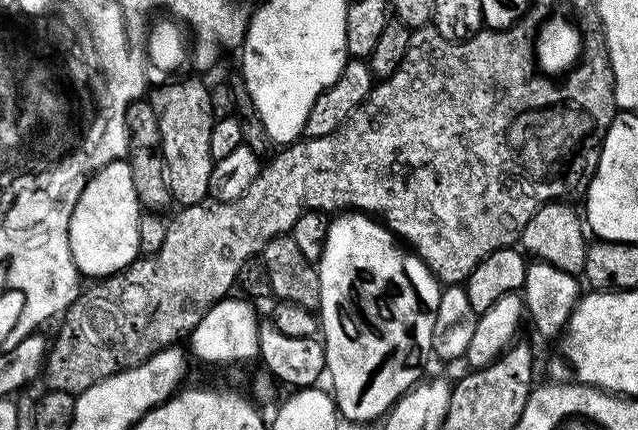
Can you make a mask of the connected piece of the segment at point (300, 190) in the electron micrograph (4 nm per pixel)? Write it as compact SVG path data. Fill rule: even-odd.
M433 24L419 26L410 35L408 52L404 52L404 60L396 72L388 79L379 81L373 87L370 94L363 102L351 111L349 118L342 122L334 131L328 132L319 138L303 137L301 140L292 142L281 147L278 155L271 157L270 162L259 169L256 180L252 180L249 188L243 192L236 200L220 202L217 200L207 200L197 202L191 206L183 206L177 212L178 215L172 217L166 223L166 235L164 244L160 252L149 256L139 257L132 265L117 274L110 275L90 284L90 287L83 289L79 293L78 299L68 307L64 317L61 319L62 327L58 330L58 336L53 338L44 363L44 379L46 386L51 390L63 390L72 395L83 394L92 384L104 380L113 374L119 374L122 370L127 370L129 366L138 366L144 360L148 360L156 352L165 350L167 346L181 343L187 336L193 334L196 324L204 320L204 316L214 307L216 302L227 297L230 290L235 288L236 283L244 268L244 262L254 255L261 255L264 247L273 238L278 238L282 234L289 234L290 229L300 220L300 216L305 210L321 210L323 212L365 212L371 216L377 216L384 223L386 229L392 231L407 247L412 248L420 261L434 273L434 277L442 284L462 284L466 277L492 252L502 250L506 246L514 246L519 241L524 232L524 227L528 225L528 220L536 216L536 212L549 202L559 200L578 200L585 195L590 181L594 178L594 173L600 160L602 151L602 141L612 124L616 107L614 104L614 78L606 78L606 71L610 69L610 60L605 56L599 58L583 57L580 62L581 69L589 70L587 74L577 72L570 76L570 82L566 86L558 86L558 90L549 90L546 84L534 81L536 71L536 60L532 56L527 58L523 53L518 56L518 40L514 40L512 29L507 31L496 31L483 28L473 34L465 42L449 42Z

